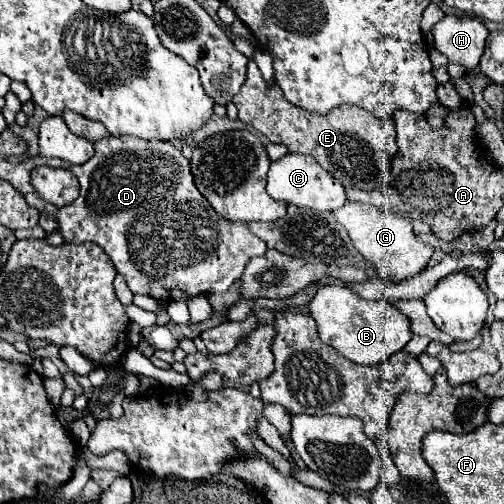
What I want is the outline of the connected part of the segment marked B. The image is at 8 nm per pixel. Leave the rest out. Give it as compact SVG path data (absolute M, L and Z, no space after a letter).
M323 286L309 304L309 312L319 326L321 342L333 346L339 354L365 366L379 364L399 352L413 336L411 320L385 300L365 300L351 288Z

